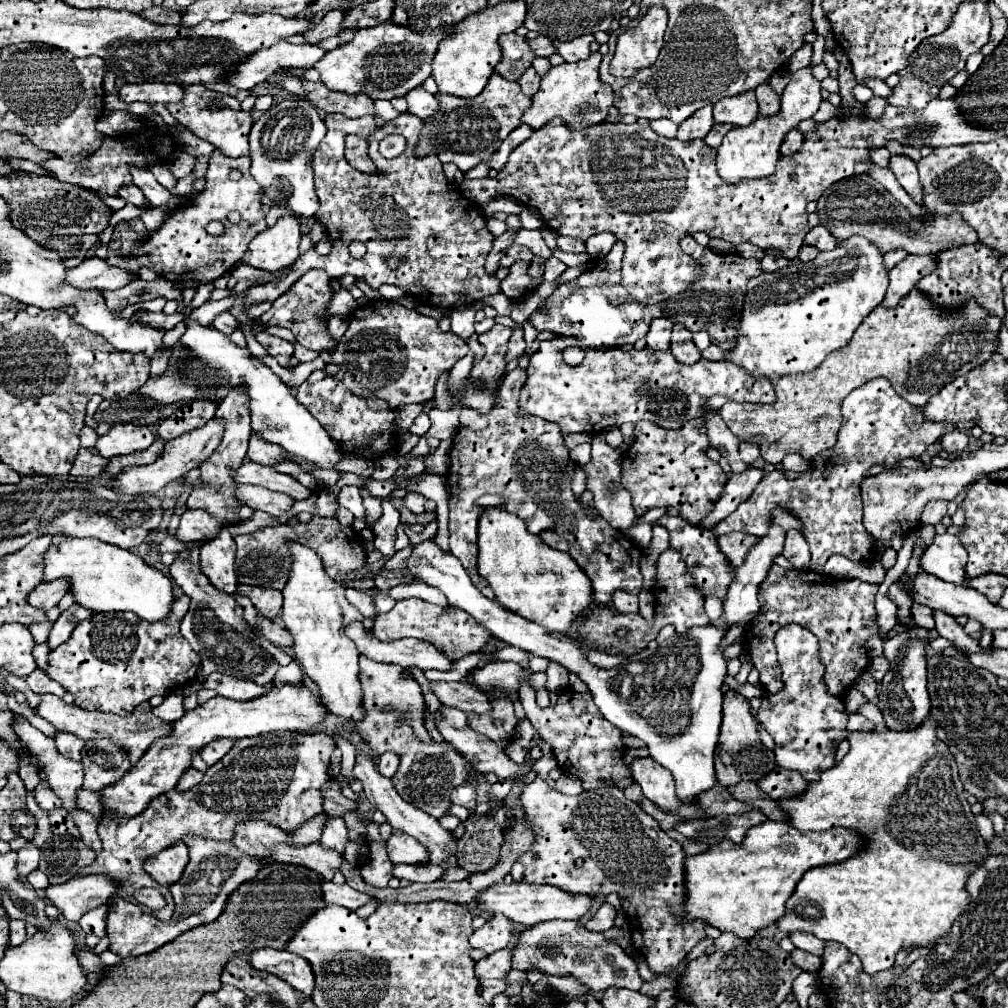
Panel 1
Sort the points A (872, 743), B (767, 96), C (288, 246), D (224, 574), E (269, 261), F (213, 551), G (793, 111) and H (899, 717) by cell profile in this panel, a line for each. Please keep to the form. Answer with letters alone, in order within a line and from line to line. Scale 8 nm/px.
A
B
C E
D F
G
H

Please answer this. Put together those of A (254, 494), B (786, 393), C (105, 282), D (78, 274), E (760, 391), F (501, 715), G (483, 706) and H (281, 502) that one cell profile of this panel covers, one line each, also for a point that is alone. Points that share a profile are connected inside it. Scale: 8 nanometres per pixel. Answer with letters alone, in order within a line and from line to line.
A H
B
C D
E
F
G

